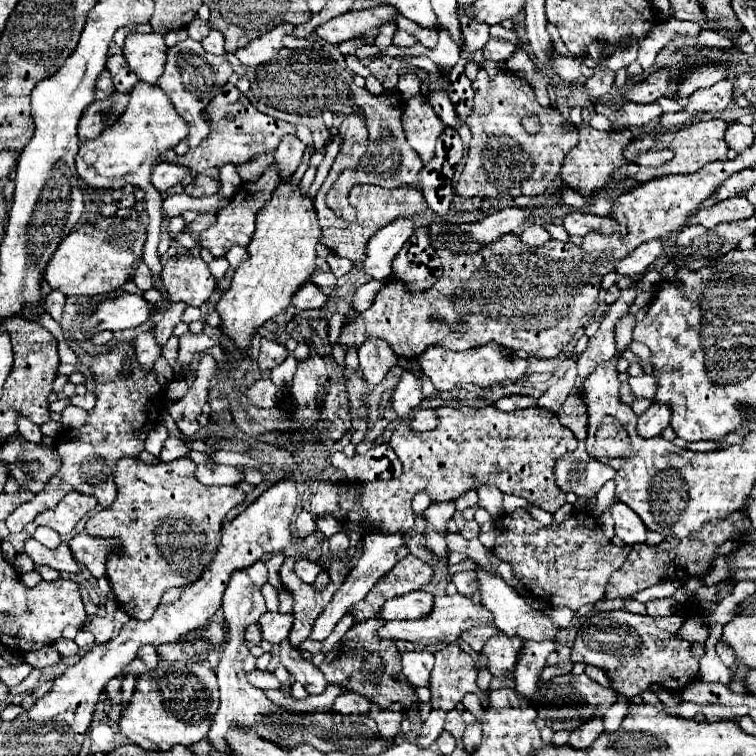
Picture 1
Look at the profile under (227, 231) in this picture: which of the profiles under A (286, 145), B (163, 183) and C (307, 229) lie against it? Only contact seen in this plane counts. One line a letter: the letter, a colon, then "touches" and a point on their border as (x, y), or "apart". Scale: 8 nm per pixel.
A: touches (276, 172)
B: apart
C: touches (258, 213)

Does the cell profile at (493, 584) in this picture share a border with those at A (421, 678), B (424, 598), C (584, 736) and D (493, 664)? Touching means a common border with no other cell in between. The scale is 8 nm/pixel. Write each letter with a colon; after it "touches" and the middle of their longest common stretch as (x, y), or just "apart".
A: apart
B: apart
C: apart
D: touches (512, 636)

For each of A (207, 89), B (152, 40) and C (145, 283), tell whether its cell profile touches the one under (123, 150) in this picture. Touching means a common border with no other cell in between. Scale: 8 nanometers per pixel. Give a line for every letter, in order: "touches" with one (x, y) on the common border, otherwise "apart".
A: touches (176, 109)
B: touches (148, 83)
C: touches (146, 265)

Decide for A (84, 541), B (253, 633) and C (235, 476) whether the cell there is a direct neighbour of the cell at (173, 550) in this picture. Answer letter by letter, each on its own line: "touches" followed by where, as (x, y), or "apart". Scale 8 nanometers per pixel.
A: touches (107, 539)
B: apart
C: touches (209, 484)

